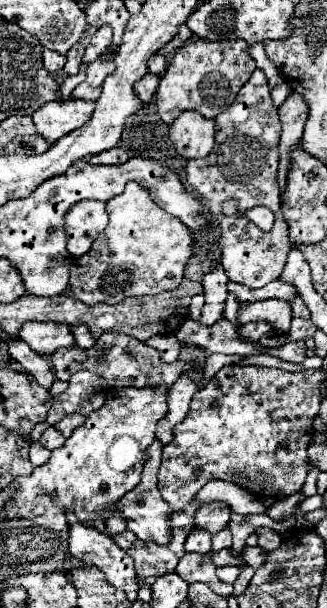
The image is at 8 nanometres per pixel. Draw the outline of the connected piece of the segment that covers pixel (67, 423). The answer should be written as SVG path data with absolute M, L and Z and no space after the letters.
M69 414L69 416L65 416L61 422L57 422L55 428L57 428L65 438L69 438L71 432L73 432L77 426L81 426L83 422L85 422L85 416L81 416L81 414Z

